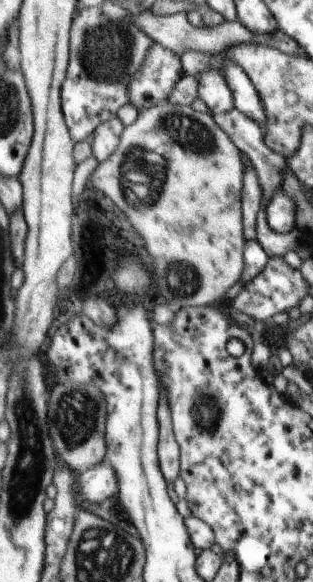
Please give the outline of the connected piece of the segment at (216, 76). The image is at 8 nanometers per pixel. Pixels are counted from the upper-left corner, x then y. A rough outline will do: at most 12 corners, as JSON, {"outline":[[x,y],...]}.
{"outline":[[218,70],[200,74],[198,97],[213,114],[236,107]]}

